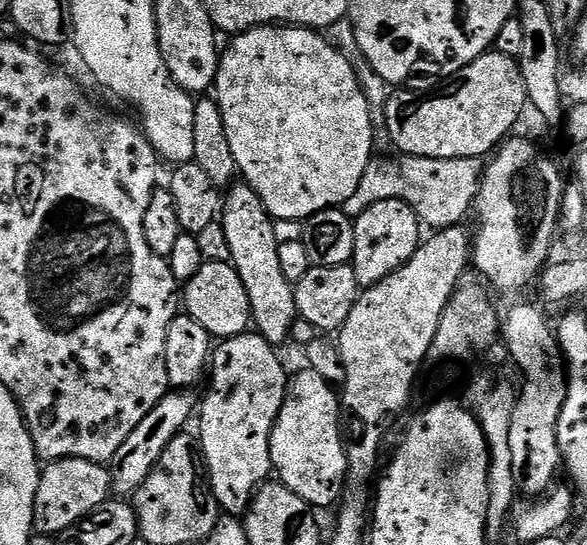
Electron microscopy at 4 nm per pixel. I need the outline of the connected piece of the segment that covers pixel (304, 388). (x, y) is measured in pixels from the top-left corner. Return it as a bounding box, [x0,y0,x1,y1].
[270,369,346,509]

